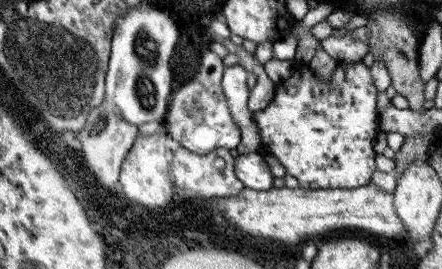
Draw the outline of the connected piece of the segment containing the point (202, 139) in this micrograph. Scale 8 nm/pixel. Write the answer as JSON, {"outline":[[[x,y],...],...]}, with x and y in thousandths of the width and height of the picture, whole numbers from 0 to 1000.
{"outline":[[[473,182],[459,186],[452,208],[452,249],[441,286],[410,320],[385,364],[367,465],[391,520],[400,520],[414,550],[441,572],[477,569],[486,550],[520,558],[545,528],[545,487],[525,442],[502,331],[507,260],[500,212]]]}

